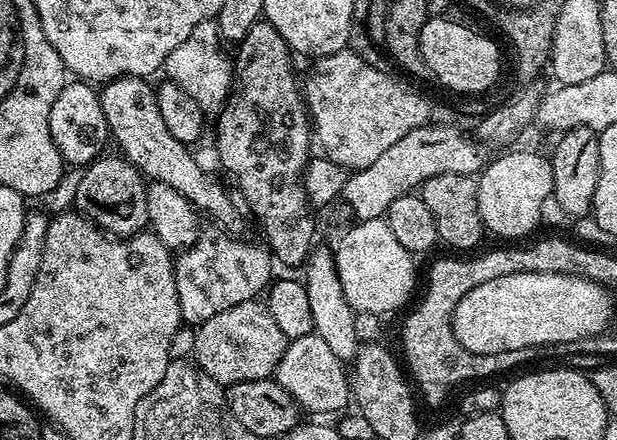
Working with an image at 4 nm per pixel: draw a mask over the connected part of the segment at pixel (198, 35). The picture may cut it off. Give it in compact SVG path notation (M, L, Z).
M216 22L200 23L195 25L191 37L187 37L183 45L171 49L163 68L164 74L169 74L166 76L172 82L178 83L187 94L195 97L201 110L206 113L220 112L235 86L235 63L230 56L229 59L225 56L224 49Z

